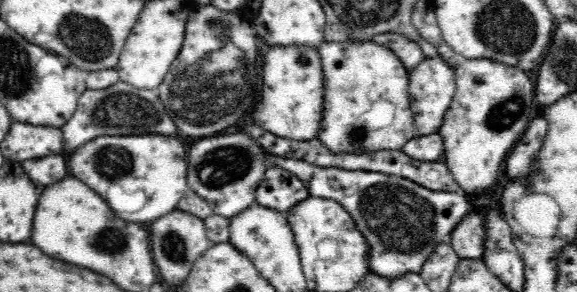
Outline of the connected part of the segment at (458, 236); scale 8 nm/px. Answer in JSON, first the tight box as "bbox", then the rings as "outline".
{"bbox":[448,212,485,259],"outline":[[[477,212],[465,215],[465,219],[451,231],[448,238],[460,259],[482,259],[485,251],[484,218]]]}

